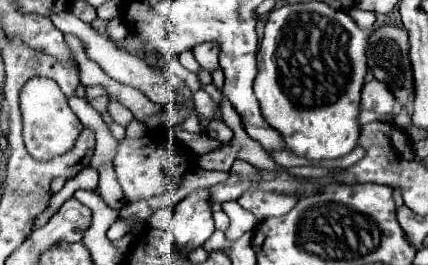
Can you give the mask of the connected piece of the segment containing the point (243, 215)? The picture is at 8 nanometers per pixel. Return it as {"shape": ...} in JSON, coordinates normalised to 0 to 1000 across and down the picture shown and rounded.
{"shape":[[[523,762],[523,770],[519,770],[519,792],[523,792],[523,800],[533,808],[533,823],[537,823],[537,853],[533,853],[533,868],[528,868],[528,898],[533,898],[537,913],[556,906],[570,875],[589,868],[593,845],[598,845],[593,808],[579,800],[579,792],[570,792],[556,762]]]}

